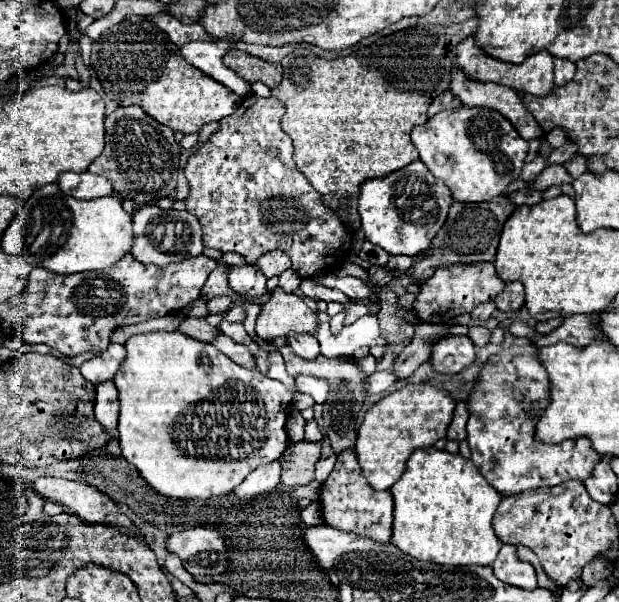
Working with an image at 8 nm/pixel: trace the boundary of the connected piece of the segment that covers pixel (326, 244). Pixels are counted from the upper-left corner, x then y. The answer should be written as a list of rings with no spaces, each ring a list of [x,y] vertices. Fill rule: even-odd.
[[[256,94],[246,96],[236,114],[220,120],[220,130],[188,158],[184,172],[190,192],[184,204],[186,210],[202,224],[202,242],[208,248],[238,252],[248,264],[254,264],[262,254],[280,248],[290,256],[292,270],[296,270],[302,278],[310,278],[320,272],[334,272],[350,256],[350,234],[342,220],[324,206],[320,194],[296,168],[292,158],[292,140],[280,128],[282,116],[284,106],[276,102],[276,98],[260,98]]]

